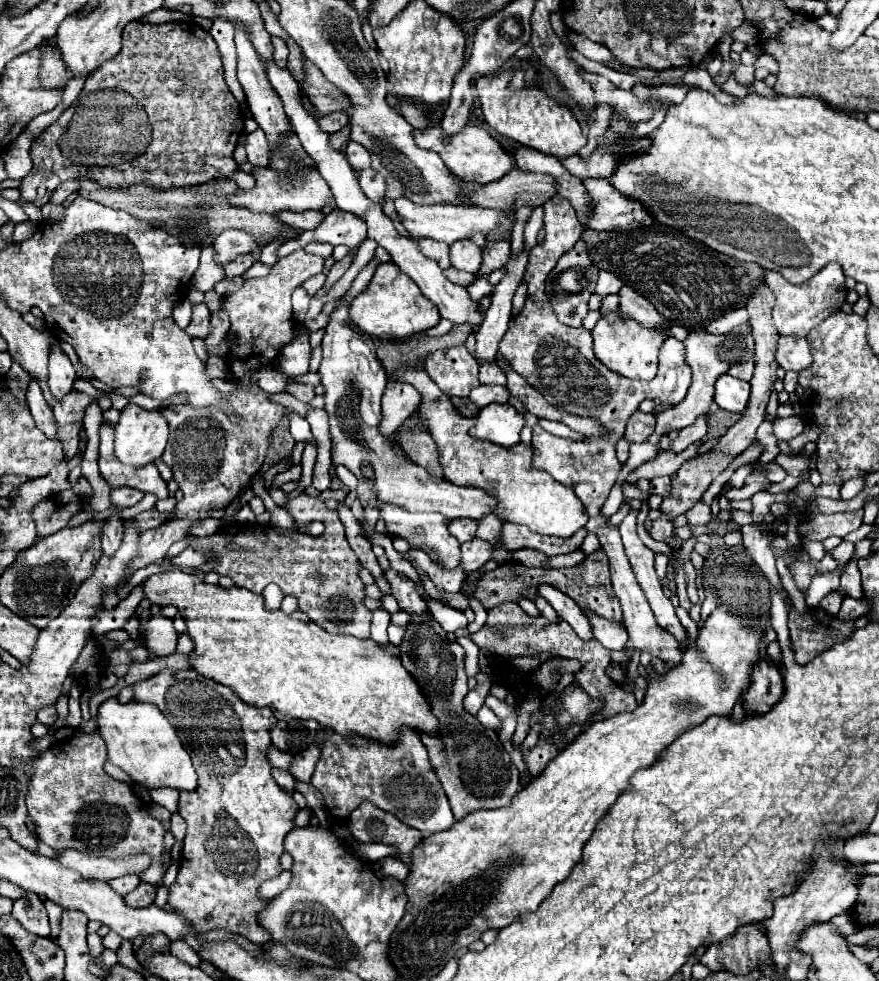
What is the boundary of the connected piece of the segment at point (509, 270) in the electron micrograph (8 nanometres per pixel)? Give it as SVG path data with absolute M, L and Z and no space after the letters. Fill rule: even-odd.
M525 246L519 254L511 254L509 264L505 264L505 268L503 268L505 276L493 288L491 306L485 312L485 322L475 332L479 364L493 362L493 358L497 354L497 346L499 346L503 334L507 332L507 324L511 320L511 298L523 280L527 256L529 256L529 252Z

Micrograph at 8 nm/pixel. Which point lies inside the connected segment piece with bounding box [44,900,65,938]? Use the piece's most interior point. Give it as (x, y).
(54, 911)

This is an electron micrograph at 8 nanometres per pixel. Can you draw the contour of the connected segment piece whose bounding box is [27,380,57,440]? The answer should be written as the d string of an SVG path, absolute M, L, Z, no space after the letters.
M33 380L29 390L27 390L27 404L29 404L29 410L31 410L31 416L37 424L37 428L49 436L49 438L57 438L57 422L53 418L53 410L51 406L47 404L47 400L43 398L43 392L39 388L39 384Z

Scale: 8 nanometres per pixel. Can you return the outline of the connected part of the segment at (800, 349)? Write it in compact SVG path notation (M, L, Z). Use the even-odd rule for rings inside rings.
M781 336L777 344L777 364L783 370L801 372L811 364L811 352L807 338L797 336Z

